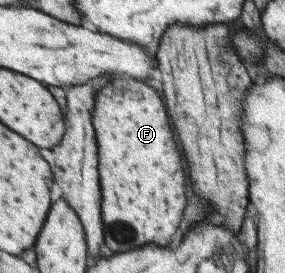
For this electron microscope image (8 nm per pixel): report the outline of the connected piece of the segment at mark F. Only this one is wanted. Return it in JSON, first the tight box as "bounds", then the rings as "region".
{"bounds":[93,76,188,253],"region":[[[121,76],[106,82],[93,99],[104,244],[114,253],[144,244],[171,246],[168,240],[180,224],[188,184],[184,160],[172,138],[164,102],[142,81]]]}

